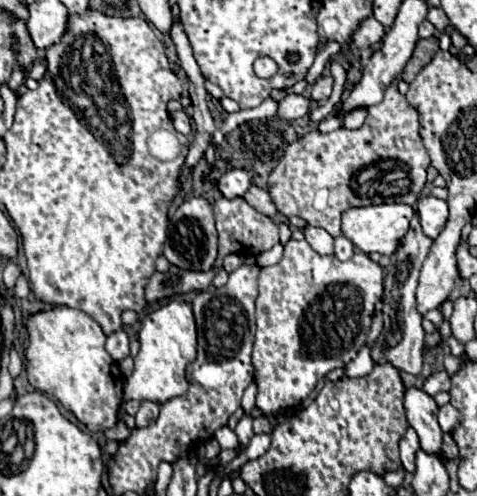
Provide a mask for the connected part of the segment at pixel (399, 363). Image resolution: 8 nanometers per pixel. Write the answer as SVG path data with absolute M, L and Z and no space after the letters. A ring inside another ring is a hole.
M417 213L411 219L411 229L401 241L401 247L397 249L393 257L393 267L387 267L387 277L385 277L385 293L383 293L383 319L385 327L381 331L381 337L375 341L371 349L371 359L375 365L393 365L397 371L405 373L421 373L423 365L423 343L425 343L425 333L421 327L421 315L417 313L415 307L415 289L417 289L417 279L421 265L431 249L433 241L425 237Z

